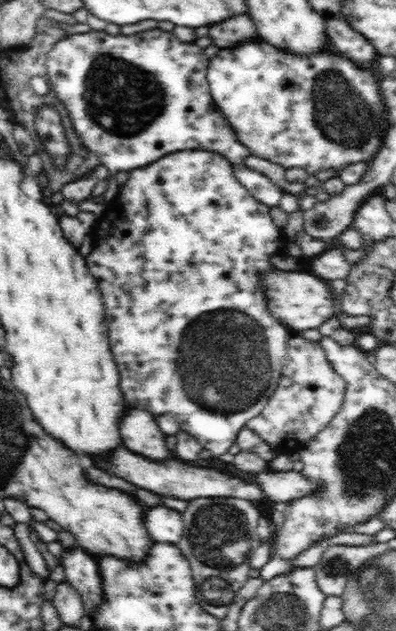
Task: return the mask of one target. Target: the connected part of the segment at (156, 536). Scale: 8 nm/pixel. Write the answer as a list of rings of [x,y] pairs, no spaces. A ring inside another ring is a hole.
[[[164,505],[145,507],[144,522],[149,536],[154,541],[174,543],[184,532],[181,513]]]

